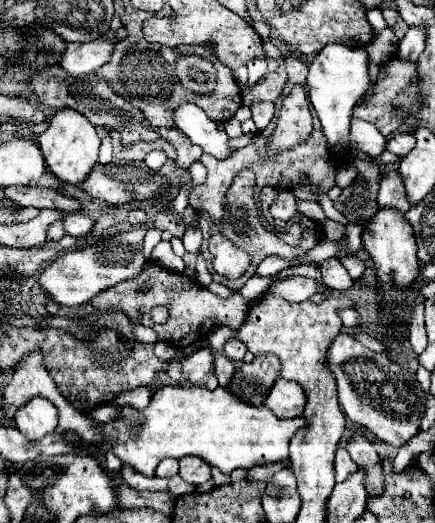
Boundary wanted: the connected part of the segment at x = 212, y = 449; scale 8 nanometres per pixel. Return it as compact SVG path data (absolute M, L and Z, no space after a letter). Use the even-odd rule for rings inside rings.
M175 385L175 387L161 387L155 391L155 395L151 397L151 403L145 411L137 411L129 405L123 407L123 417L103 425L107 443L103 445L89 445L91 451L103 451L107 453L109 449L127 465L135 467L139 473L153 477L155 475L155 467L167 459L181 459L185 455L197 455L203 457L209 465L221 469L223 473L231 473L235 469L251 469L255 465L265 465L265 463L277 463L277 461L285 461L289 459L289 441L291 437L297 433L297 429L305 427L305 419L303 417L295 417L295 419L277 419L265 405L249 405L243 403L239 399L235 399L227 389L217 387L215 391L209 391L205 387L183 387L183 385Z

